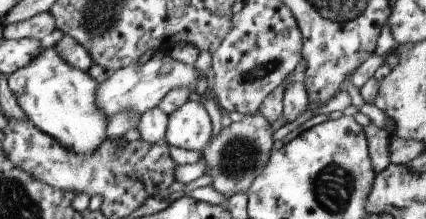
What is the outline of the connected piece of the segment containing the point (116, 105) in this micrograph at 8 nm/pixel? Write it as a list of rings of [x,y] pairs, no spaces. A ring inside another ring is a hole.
[[[156,52],[146,63],[128,65],[109,73],[108,79],[100,83],[96,89],[96,105],[108,118],[121,112],[143,114],[146,110],[158,106],[166,94],[176,87],[196,90],[198,80],[204,77],[204,73],[194,65],[175,60],[168,53]]]

